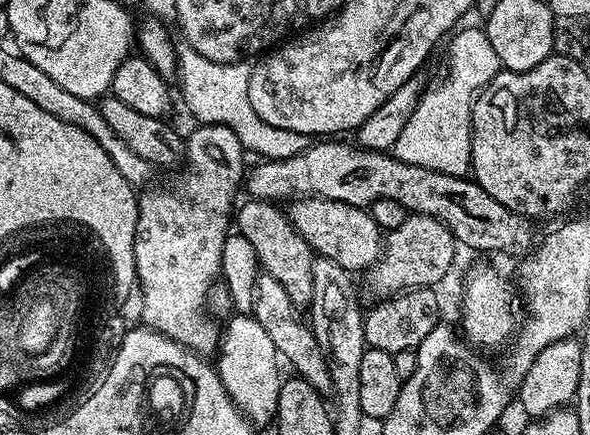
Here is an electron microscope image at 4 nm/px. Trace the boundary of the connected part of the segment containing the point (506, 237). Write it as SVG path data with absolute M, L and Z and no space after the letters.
M323 138L313 142L301 154L293 158L280 160L263 160L255 169L248 171L245 176L245 192L248 197L256 200L269 200L272 202L290 201L300 196L316 196L333 202L345 202L349 206L370 209L373 202L381 198L393 198L407 208L408 213L416 216L437 218L451 231L456 241L475 252L519 252L523 254L532 247L531 224L526 216L518 216L513 210L501 206L497 198L489 198L485 190L476 184L474 179L467 176L454 176L441 174L437 170L429 170L425 166L413 166L409 162L399 160L390 151L372 152L370 148L361 148L354 143L342 144L339 138Z

